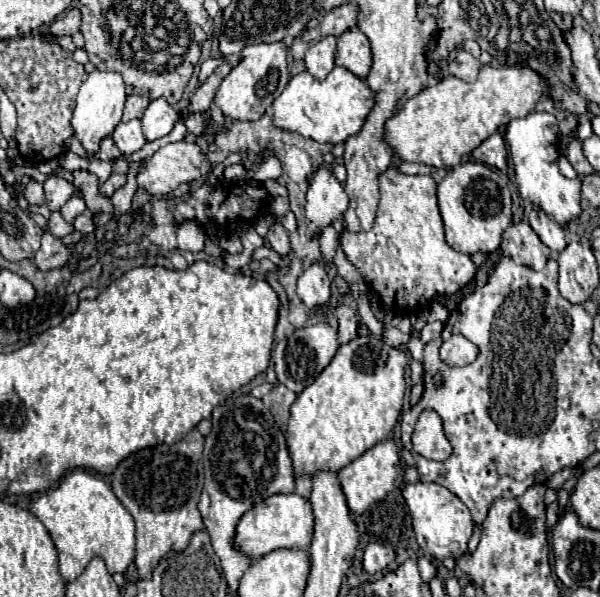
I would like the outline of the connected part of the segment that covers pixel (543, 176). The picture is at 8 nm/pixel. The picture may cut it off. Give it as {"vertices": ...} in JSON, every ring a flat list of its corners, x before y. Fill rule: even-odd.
{"vertices":[[534,111,522,119,512,119,506,129,506,143,510,147,510,157,514,163,520,195,540,205,556,223,564,227,582,213,582,205,580,205,582,181,580,179,570,181,558,171,556,141,558,141,558,121,550,113]]}

